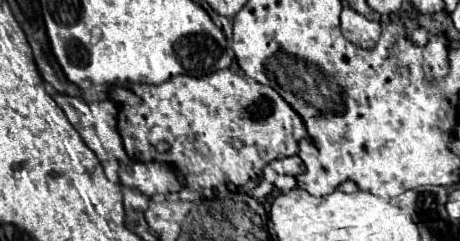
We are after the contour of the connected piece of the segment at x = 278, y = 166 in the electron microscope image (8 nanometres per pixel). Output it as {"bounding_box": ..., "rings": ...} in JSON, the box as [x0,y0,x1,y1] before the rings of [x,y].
{"bounding_box":[269,155,305,177],"rings":[[[293,155],[282,160],[274,160],[269,165],[279,175],[296,177],[297,174],[305,172],[305,166],[303,166],[303,162],[298,155]]]}

